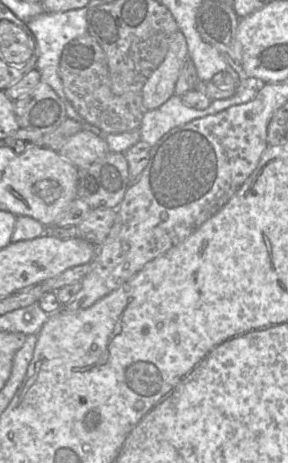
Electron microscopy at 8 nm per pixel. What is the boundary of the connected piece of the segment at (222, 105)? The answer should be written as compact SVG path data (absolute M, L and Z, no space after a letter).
M174 94L160 107L145 112L139 128L140 140L153 147L166 133L176 127L239 104L244 103L233 104L233 100L228 99L212 100L209 107L197 110L187 106L179 96Z

